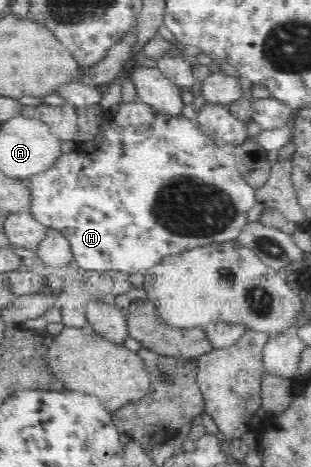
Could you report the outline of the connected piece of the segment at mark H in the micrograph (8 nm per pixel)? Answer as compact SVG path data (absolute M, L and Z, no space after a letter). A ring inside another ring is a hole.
M122 102L112 109L112 119L100 128L100 133L95 136L95 151L88 151L86 154L77 154L74 151L63 152L60 157L47 169L39 174L34 174L26 179L32 201L28 211L38 222L44 224L46 229L54 228L60 230L70 242L73 259L86 271L108 271L116 270L126 273L145 273L151 267L166 258L167 255L174 255L184 249L194 249L202 245L222 243L237 239L244 226L248 223L248 211L252 209L256 198L256 188L246 183L242 174L236 167L236 158L228 147L219 146L209 135L206 135L197 121L182 116L170 116L160 114L144 102Z

